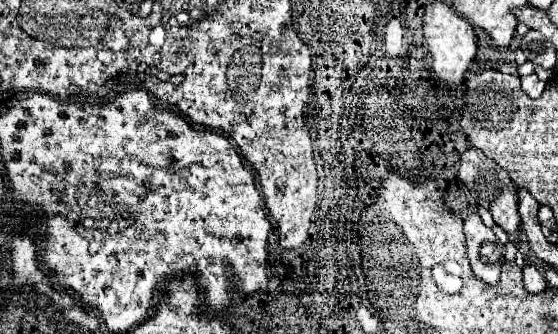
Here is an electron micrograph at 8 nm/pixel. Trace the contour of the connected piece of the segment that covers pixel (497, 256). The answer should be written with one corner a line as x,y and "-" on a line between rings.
471,214
465,220
465,238
467,256
475,276
493,286
499,280
501,266
505,264
505,246
477,214

